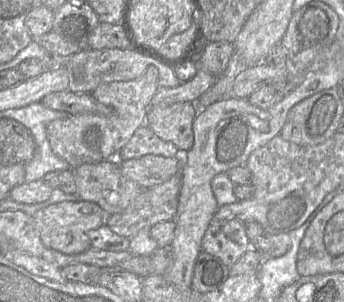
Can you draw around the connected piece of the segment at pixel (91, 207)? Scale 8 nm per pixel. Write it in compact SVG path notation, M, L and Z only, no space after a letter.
M80 199L51 204L32 217L40 240L46 248L67 255L77 255L90 248L89 232L105 225L106 214L96 203Z

